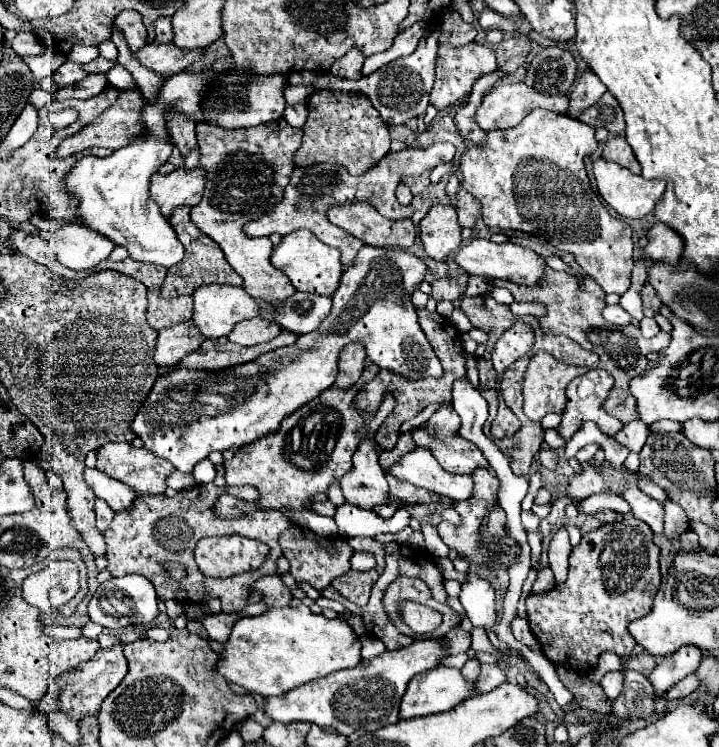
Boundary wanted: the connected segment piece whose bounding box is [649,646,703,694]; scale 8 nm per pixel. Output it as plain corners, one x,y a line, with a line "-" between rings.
683,646
681,650
673,652
671,656
665,656
655,670
649,674
649,680
655,688
655,694
667,692
675,682
681,678
693,674
703,658
703,652
697,650
695,646

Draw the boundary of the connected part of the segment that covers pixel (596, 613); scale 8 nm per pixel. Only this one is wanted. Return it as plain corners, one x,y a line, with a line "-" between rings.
625,514
619,522
599,526
583,534
577,548
573,548
569,558
569,576
563,584
555,584
551,590
527,596
527,620
539,640
543,654
565,668
577,670
579,674
589,674
599,662
603,652
615,652
619,656
629,656
635,648
635,640
627,632
627,624
635,618
645,616
651,610
653,596
661,582
659,572
659,546
653,544
653,530
633,514

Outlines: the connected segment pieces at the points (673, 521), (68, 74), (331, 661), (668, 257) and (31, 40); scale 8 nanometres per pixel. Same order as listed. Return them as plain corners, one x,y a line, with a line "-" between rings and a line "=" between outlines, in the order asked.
667,502
665,504
665,536
667,538
673,538
681,530
685,530
685,526
689,526
687,514
675,502
=
67,60
61,68
55,70
53,80
57,82
59,88
63,88
63,86
69,86
69,84
75,84
75,82
83,80
85,76
87,76
87,74
83,72
83,66
81,66
81,64
77,64
77,62
73,62
73,60
=
307,606
269,608
261,616
243,616
223,644
215,672
231,684
243,686
251,694
277,696
307,682
319,680
335,670
353,668
361,662
361,642
347,622
313,614
=
657,222
649,232
647,232
647,246
643,250
643,258
651,262
667,262
675,264
681,254
683,254
683,240
679,234
675,234
669,226
=
19,32
13,38
11,48
19,54
19,56
37,56
43,52
43,44
41,40
33,34
33,32

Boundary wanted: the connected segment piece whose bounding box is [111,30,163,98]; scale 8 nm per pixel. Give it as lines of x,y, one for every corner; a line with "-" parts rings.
113,30
111,40
113,40
115,46
119,48
119,64
125,66
125,68
131,72
133,80
139,84
139,88
141,88
141,92
145,94
145,98
153,98
153,96
157,94
157,88
161,86
163,78
161,78
159,74
153,74
151,70
147,70
145,66
141,66
141,64
133,58
131,50
127,48
125,40
121,38
121,34
119,34
117,30

